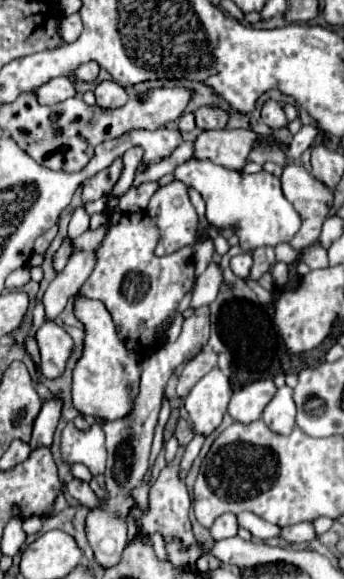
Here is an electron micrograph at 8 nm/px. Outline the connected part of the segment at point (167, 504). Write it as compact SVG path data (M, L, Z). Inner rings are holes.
M181 445L175 459L159 473L157 481L153 483L151 487L151 495L149 495L149 511L141 517L141 523L143 523L143 529L153 535L155 531L159 531L165 539L171 539L171 537L181 537L183 543L193 543L193 533L191 533L191 523L189 523L189 507L191 507L191 499L189 499L189 493L187 493L187 487L185 483L179 479L179 463L181 463L181 457L185 453L185 447Z

